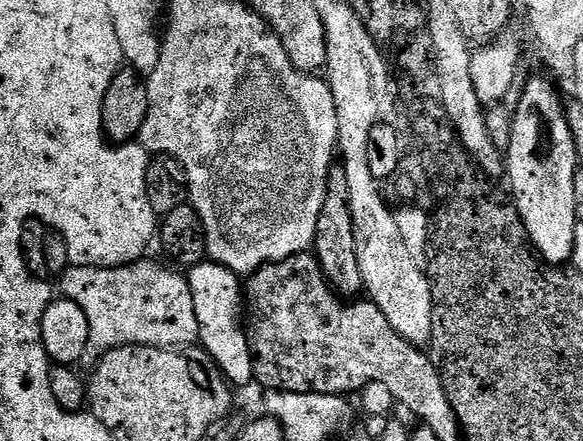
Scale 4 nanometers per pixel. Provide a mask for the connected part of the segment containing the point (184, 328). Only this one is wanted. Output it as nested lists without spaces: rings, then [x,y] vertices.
[[[144,257],[124,267],[72,265],[58,276],[62,298],[81,305],[81,313],[85,313],[89,320],[89,345],[83,354],[82,366],[94,368],[103,358],[104,351],[118,347],[138,345],[182,349],[198,340],[199,311],[194,308],[186,274],[149,260]]]

